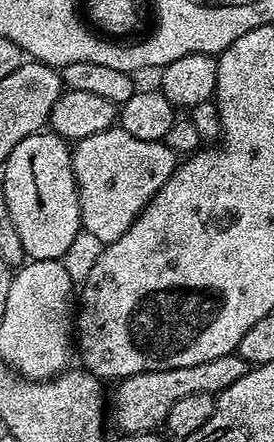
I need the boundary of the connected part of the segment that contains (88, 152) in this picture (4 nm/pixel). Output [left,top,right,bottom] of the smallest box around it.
[70,128,176,244]

